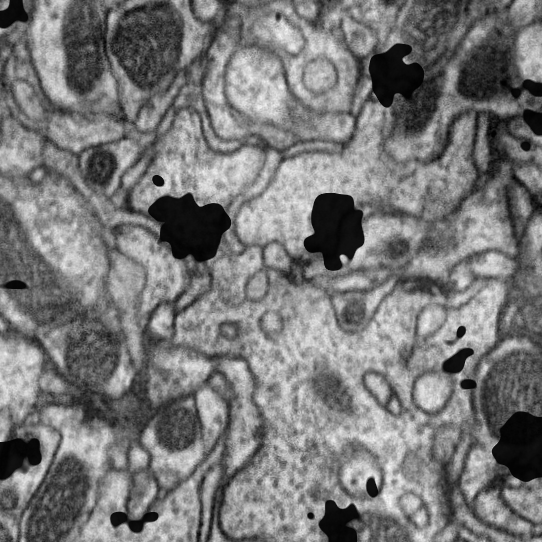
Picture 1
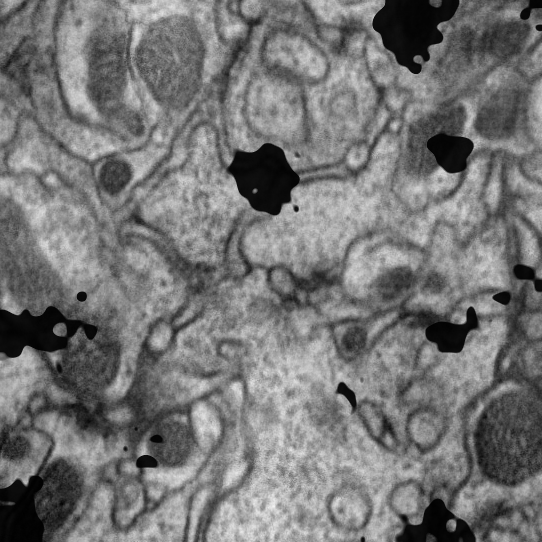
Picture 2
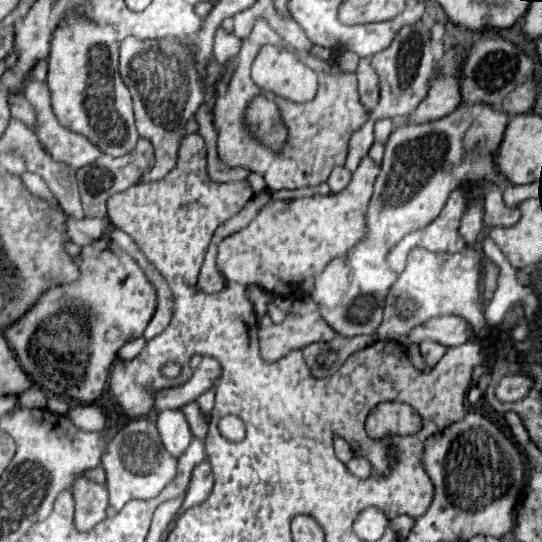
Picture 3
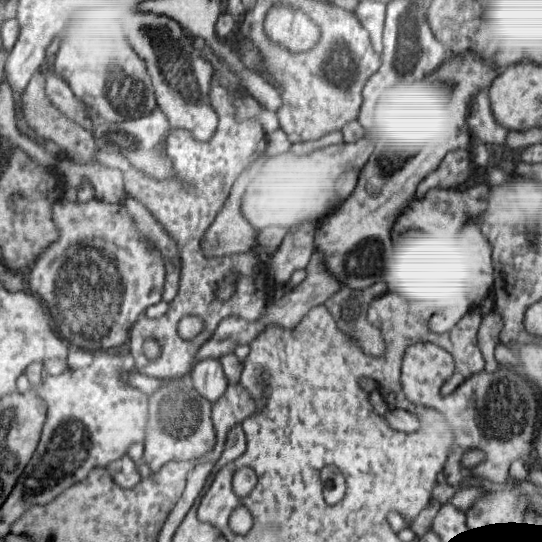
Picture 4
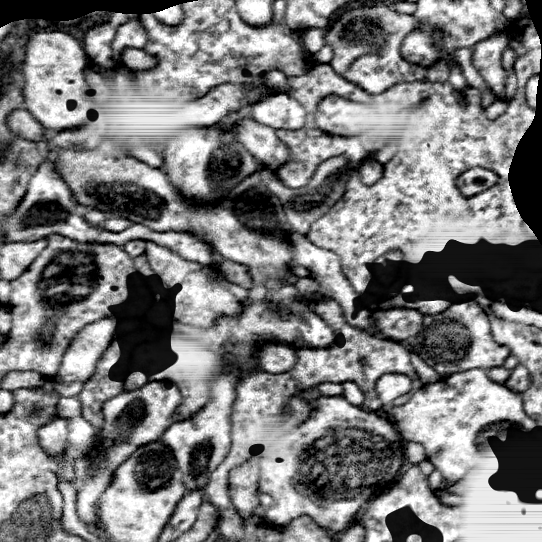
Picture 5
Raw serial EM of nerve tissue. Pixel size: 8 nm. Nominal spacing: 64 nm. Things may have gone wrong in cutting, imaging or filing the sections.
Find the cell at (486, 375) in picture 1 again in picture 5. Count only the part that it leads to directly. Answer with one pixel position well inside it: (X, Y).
(372, 33)

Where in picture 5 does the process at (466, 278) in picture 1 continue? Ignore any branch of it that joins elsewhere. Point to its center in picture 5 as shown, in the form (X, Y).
(280, 110)

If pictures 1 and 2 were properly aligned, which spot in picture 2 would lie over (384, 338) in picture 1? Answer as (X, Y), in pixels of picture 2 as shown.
(383, 369)

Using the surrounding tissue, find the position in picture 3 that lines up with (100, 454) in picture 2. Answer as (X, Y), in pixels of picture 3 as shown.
(65, 459)

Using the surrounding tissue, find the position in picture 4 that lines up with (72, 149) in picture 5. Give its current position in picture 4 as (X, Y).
(462, 101)

